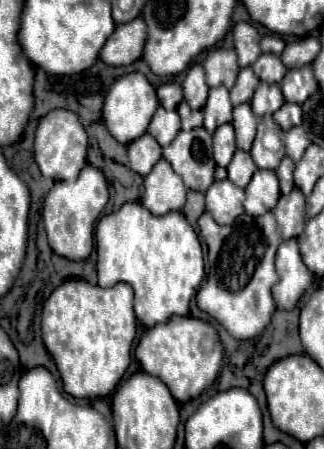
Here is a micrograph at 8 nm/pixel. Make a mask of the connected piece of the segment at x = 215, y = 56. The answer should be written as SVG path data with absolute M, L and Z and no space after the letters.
M214 48L208 52L204 60L206 70L206 82L210 88L224 84L226 88L232 88L240 66L236 64L236 52L234 48Z

